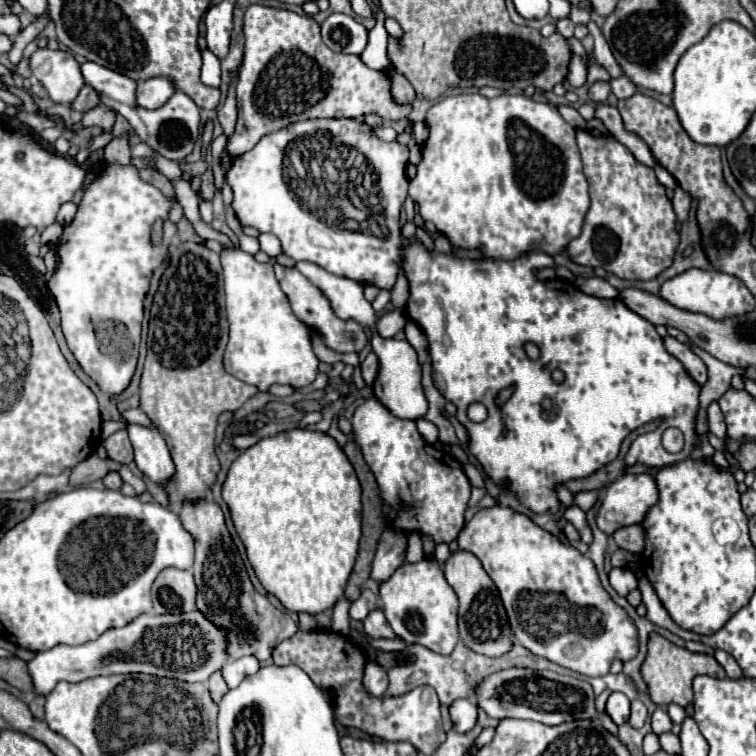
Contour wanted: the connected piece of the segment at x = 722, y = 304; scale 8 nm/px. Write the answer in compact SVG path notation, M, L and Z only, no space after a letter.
M689 268L683 274L677 274L675 278L669 278L663 282L659 296L667 300L671 306L687 310L687 312L703 312L711 318L725 318L729 314L745 314L745 310L755 308L755 298L747 290L747 286L729 274L723 274L719 270L701 270L701 268Z

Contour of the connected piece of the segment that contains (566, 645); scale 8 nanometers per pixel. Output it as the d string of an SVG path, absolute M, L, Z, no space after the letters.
M499 504L483 508L465 524L457 544L459 550L471 552L481 560L485 572L501 594L515 638L533 654L585 676L605 676L613 660L627 662L637 656L637 628L625 610L619 608L603 590L593 562L573 546L561 544L557 536L539 528L527 514Z

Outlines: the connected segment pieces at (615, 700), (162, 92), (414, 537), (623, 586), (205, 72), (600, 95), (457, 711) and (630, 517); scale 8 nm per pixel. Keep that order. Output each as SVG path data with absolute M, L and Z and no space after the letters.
M611 692L607 700L607 714L617 726L625 724L629 718L629 698L623 692Z
M151 78L145 82L139 82L135 100L141 108L157 108L163 106L169 96L175 92L175 86L167 78Z
M411 532L407 534L408 537L408 546L406 550L405 560L409 563L416 563L425 558L422 539L420 534L416 532Z
M613 568L609 572L609 582L611 582L611 586L615 588L615 592L619 596L627 596L631 590L637 588L637 578L627 568Z
M203 50L203 68L201 68L201 82L205 86L215 86L219 88L221 84L221 66L219 66L219 58L209 52Z
M595 82L595 84L591 84L591 88L589 88L589 100L593 100L595 104L601 104L601 102L607 100L609 92L611 92L609 82Z
M461 698L449 706L453 730L459 734L467 734L477 724L477 706L473 706L469 700Z
M625 474L607 486L595 522L603 534L613 536L619 528L639 524L657 498L657 484L653 476Z

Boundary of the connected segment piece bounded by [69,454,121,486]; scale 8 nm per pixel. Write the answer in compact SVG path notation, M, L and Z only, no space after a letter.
M91 454L87 460L79 462L69 476L69 486L83 486L93 480L103 478L109 470L119 470L119 462L113 460L99 460L95 454Z

